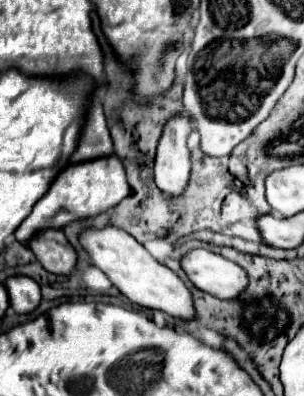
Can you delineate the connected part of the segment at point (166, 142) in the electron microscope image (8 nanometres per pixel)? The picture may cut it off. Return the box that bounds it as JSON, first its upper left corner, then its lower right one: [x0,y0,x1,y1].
[155,113,191,197]

